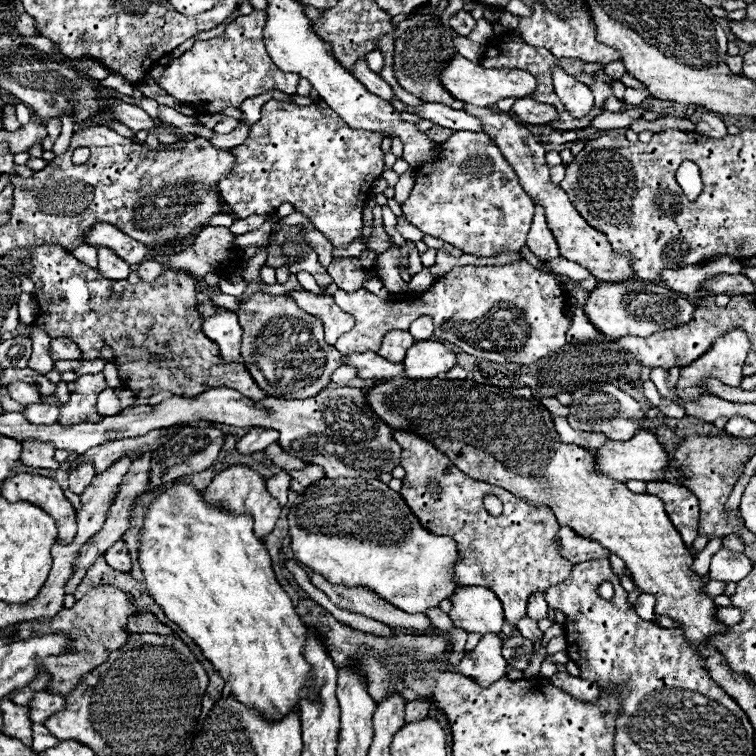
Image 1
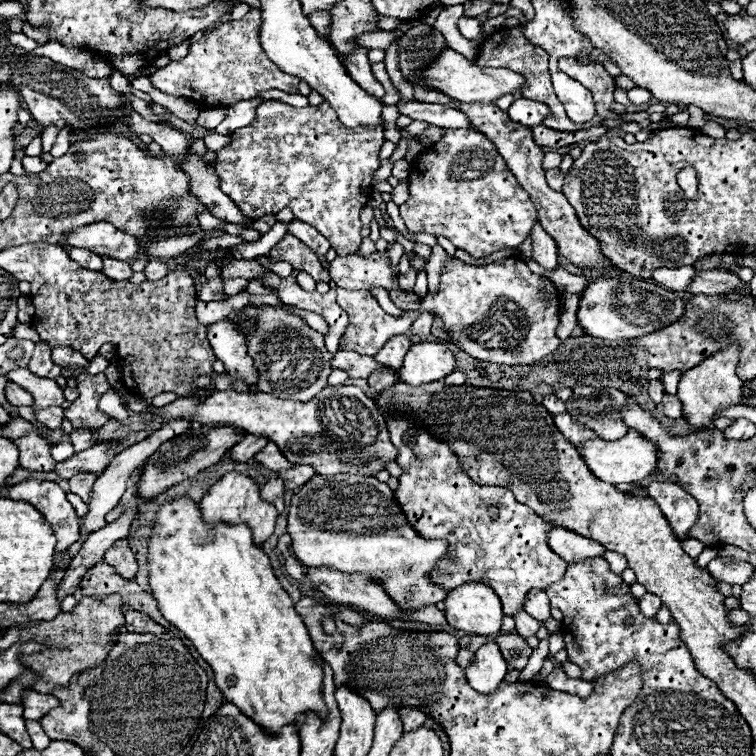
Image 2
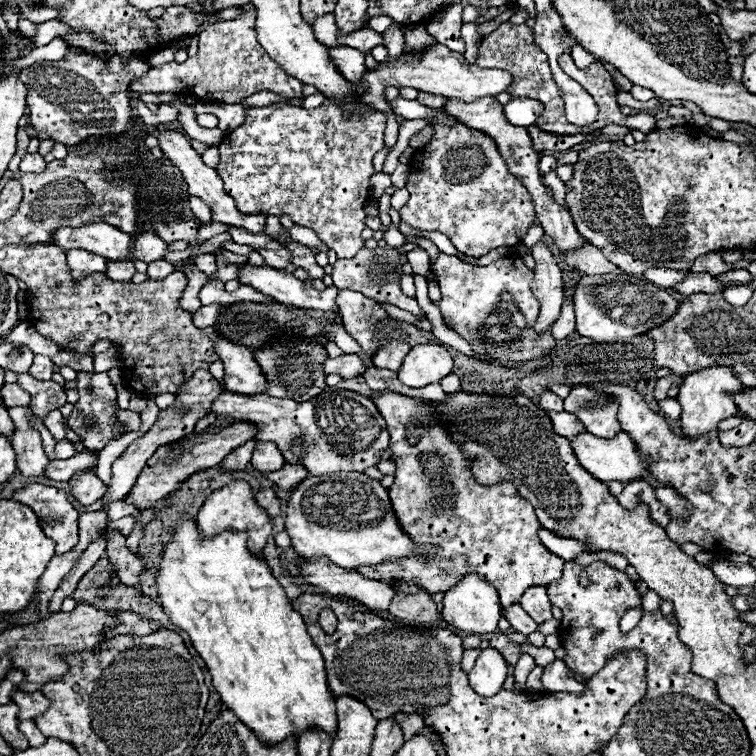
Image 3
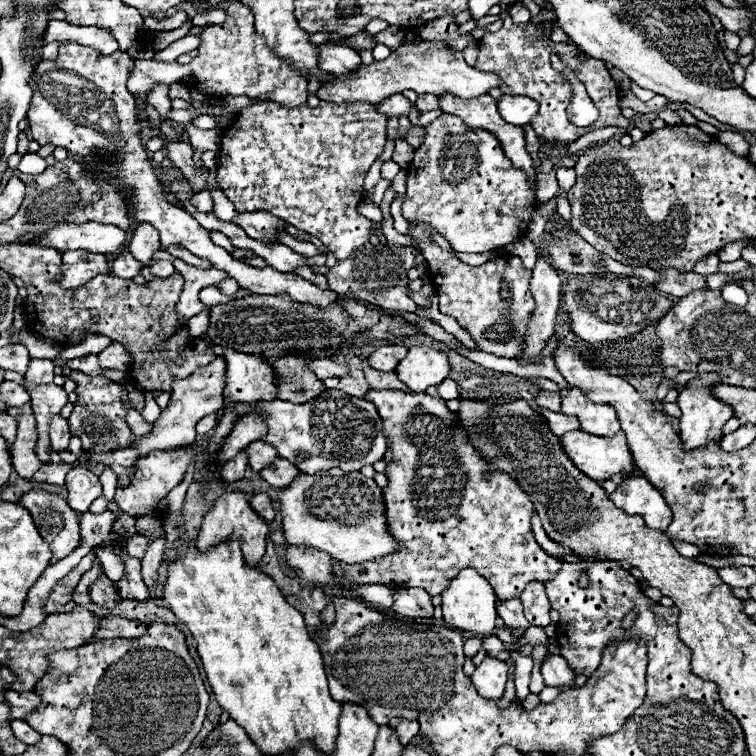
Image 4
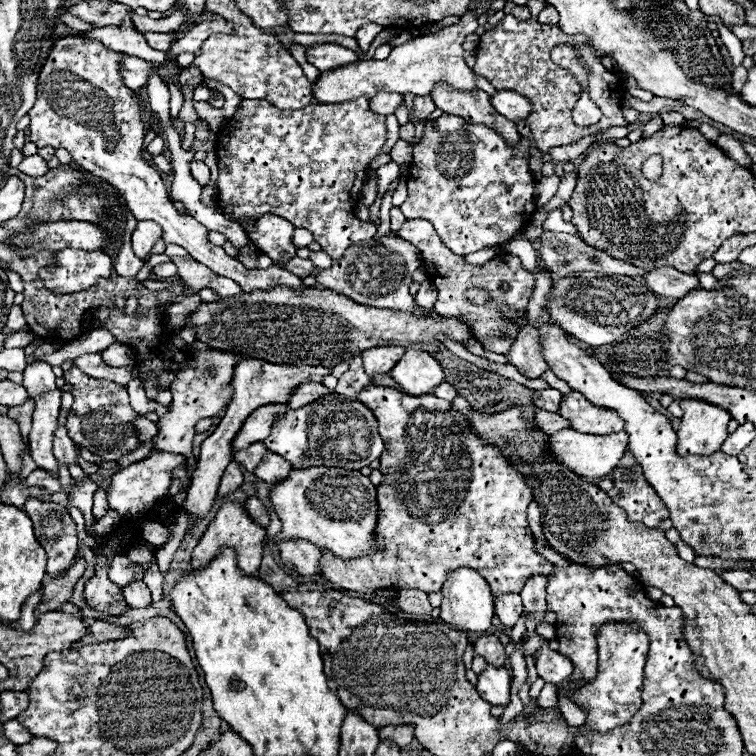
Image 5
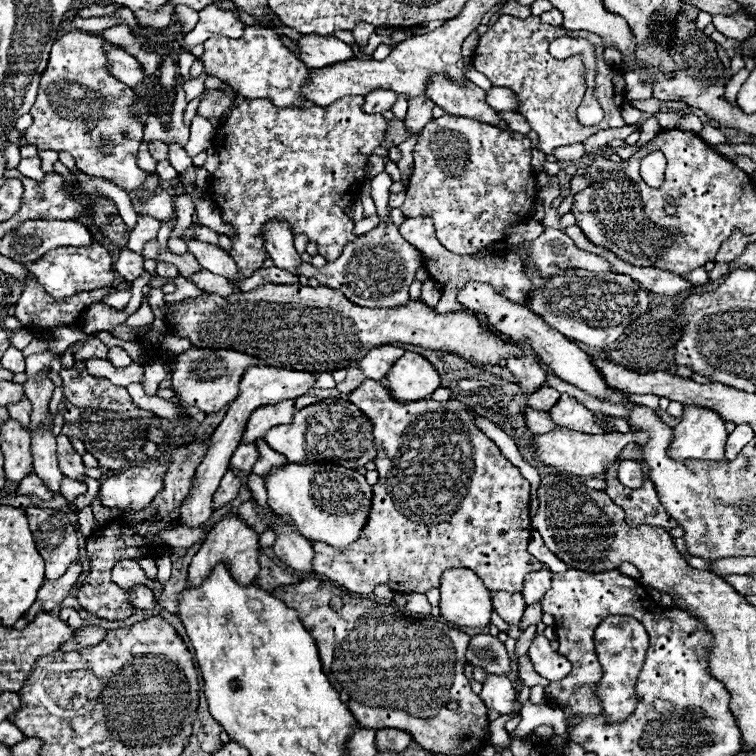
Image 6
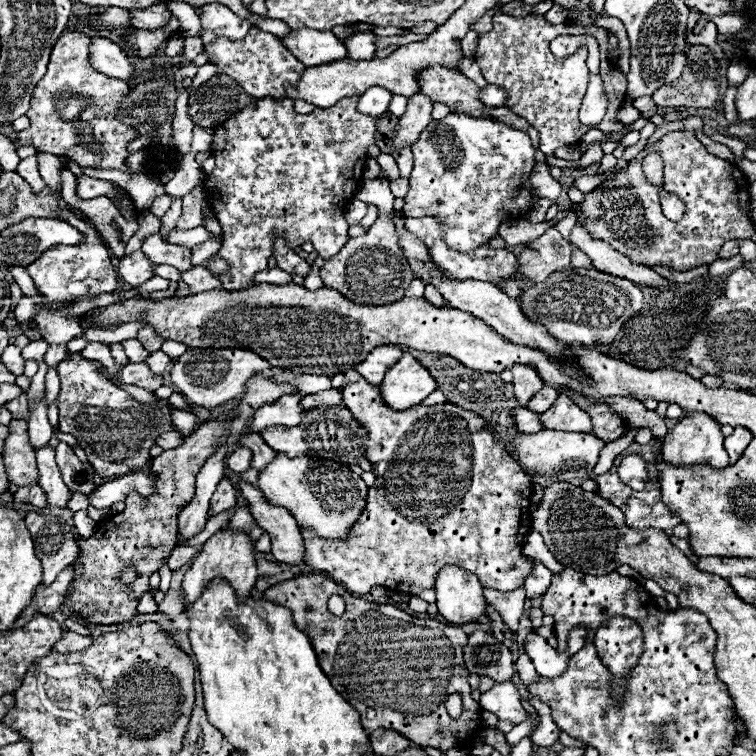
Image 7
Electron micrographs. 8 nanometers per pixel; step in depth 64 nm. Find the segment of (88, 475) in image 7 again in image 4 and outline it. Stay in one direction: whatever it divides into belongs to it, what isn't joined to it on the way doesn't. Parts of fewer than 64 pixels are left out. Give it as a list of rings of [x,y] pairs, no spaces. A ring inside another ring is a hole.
[[[54,416],[50,424],[50,440],[52,440],[52,450],[62,452],[68,450],[70,444],[70,432],[68,432],[68,422],[62,416]]]

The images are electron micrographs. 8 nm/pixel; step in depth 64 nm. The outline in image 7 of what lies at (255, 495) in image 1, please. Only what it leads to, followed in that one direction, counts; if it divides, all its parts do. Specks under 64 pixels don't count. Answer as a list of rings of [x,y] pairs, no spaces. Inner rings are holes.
[[[228,528],[216,532],[216,536],[212,536],[204,546],[200,556],[192,562],[190,570],[184,574],[182,580],[182,596],[184,596],[184,606],[192,606],[196,598],[200,598],[200,592],[204,592],[208,588],[210,582],[214,582],[216,578],[222,578],[224,582],[228,582],[236,596],[240,598],[240,602],[244,598],[250,596],[254,584],[256,584],[256,560],[254,560],[254,544],[248,540],[248,536],[244,532],[232,534]]]

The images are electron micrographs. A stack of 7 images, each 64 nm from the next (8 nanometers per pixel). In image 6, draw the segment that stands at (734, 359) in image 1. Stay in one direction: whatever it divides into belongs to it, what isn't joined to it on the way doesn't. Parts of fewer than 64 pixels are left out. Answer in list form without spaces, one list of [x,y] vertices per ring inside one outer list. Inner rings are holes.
[[[686,406],[682,422],[674,426],[674,438],[668,448],[668,456],[672,460],[714,460],[722,462],[724,444],[726,444],[726,428],[724,420],[716,416],[716,412]]]

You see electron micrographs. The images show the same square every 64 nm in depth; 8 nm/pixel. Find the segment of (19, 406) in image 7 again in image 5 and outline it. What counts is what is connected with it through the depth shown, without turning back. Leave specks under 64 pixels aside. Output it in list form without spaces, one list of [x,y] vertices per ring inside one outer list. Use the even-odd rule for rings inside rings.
[[[30,398],[22,406],[8,408],[8,416],[20,424],[20,432],[26,440],[28,440],[28,432],[32,428],[32,412],[34,412],[34,402]]]

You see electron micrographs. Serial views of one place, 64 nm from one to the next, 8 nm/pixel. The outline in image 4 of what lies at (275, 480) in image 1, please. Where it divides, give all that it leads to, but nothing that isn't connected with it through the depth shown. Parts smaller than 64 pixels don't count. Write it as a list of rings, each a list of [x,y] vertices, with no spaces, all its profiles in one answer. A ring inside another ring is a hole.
[[[266,492],[252,496],[252,498],[250,498],[250,506],[252,506],[254,512],[260,514],[260,518],[264,518],[264,522],[268,522],[268,524],[270,524],[270,522],[274,520],[274,516],[276,516],[276,510],[274,510],[274,506],[272,506],[272,500],[270,500],[270,496],[268,496]]]

